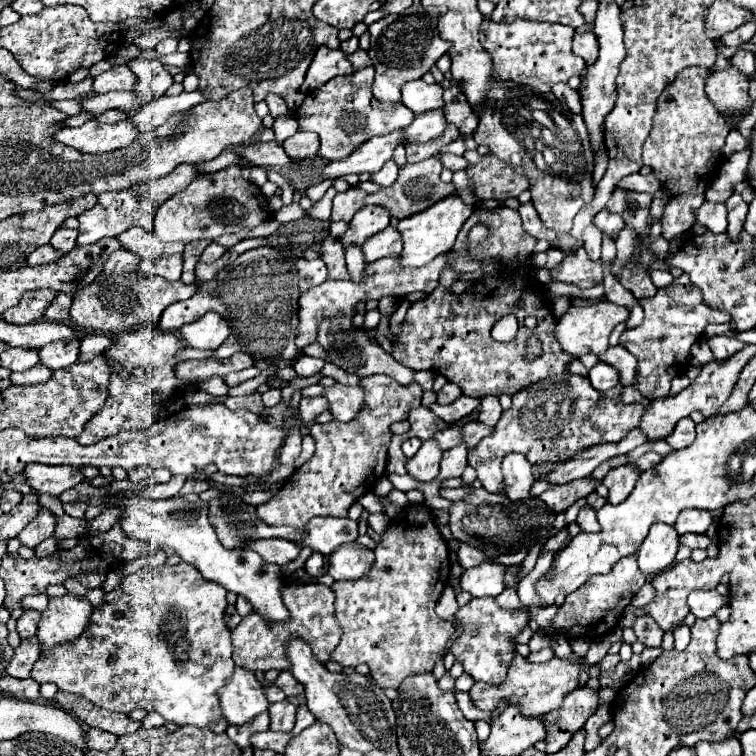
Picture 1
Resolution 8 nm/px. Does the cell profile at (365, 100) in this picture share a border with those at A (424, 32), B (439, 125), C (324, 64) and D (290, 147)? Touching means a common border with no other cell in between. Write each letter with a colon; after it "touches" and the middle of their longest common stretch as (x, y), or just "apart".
A: touches (371, 83)
B: touches (411, 123)
C: touches (336, 76)
D: touches (317, 135)

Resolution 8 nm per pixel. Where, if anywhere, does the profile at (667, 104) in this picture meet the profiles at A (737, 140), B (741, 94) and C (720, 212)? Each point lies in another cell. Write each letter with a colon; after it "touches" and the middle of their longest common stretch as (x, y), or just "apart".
A: touches (724, 144)
B: touches (708, 96)
C: touches (695, 210)

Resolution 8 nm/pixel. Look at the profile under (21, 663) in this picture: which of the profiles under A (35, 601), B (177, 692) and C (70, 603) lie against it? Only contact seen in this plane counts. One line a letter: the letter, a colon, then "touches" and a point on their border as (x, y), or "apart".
A: apart
B: touches (34, 663)
C: touches (40, 643)

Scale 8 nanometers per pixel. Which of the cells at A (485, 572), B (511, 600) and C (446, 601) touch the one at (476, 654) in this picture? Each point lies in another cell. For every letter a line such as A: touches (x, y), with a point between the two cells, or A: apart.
A: touches (482, 597)
B: touches (503, 607)
C: touches (455, 615)

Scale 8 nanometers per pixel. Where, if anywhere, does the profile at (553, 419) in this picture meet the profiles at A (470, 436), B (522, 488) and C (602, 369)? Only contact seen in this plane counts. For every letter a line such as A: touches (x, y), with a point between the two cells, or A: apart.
A: touches (481, 439)
B: touches (504, 458)
C: touches (597, 389)

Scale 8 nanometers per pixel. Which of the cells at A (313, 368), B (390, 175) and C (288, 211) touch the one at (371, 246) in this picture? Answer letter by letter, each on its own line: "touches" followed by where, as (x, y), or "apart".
A: apart
B: apart
C: apart

